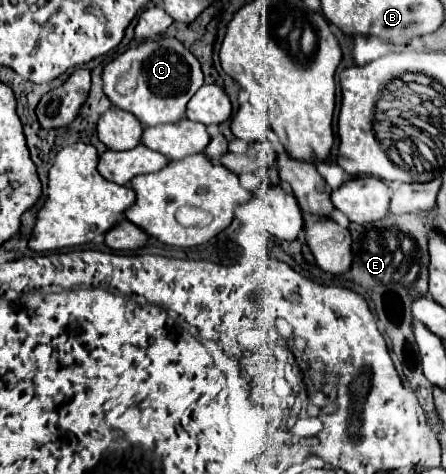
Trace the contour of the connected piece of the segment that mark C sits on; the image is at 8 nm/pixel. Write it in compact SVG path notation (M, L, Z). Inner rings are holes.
M157 37L139 43L137 47L127 49L119 57L103 69L103 93L109 101L125 111L131 111L143 125L159 125L159 123L175 123L185 115L185 107L189 99L199 91L203 85L203 71L197 57L179 41L169 37ZM133 73L135 87L129 93L121 95L115 85L121 75Z

